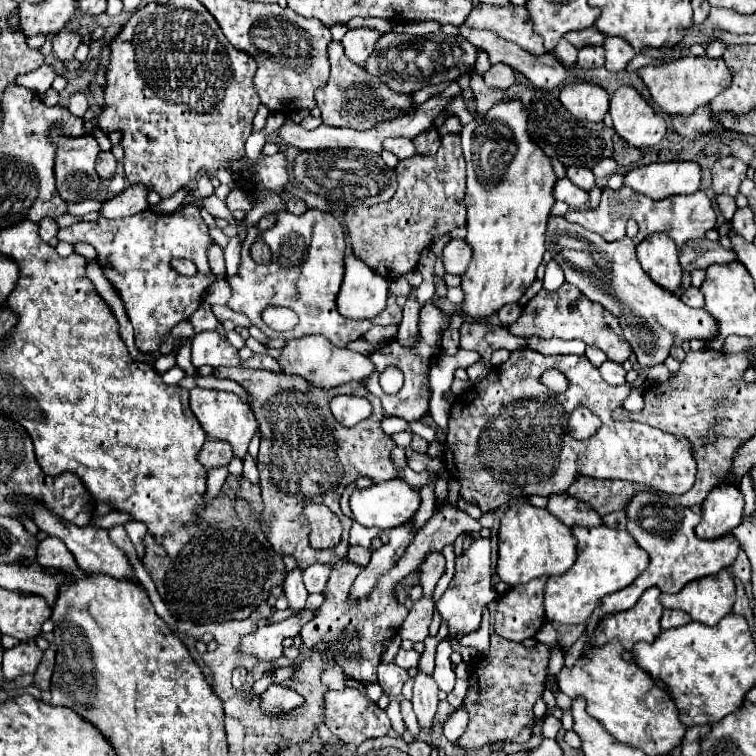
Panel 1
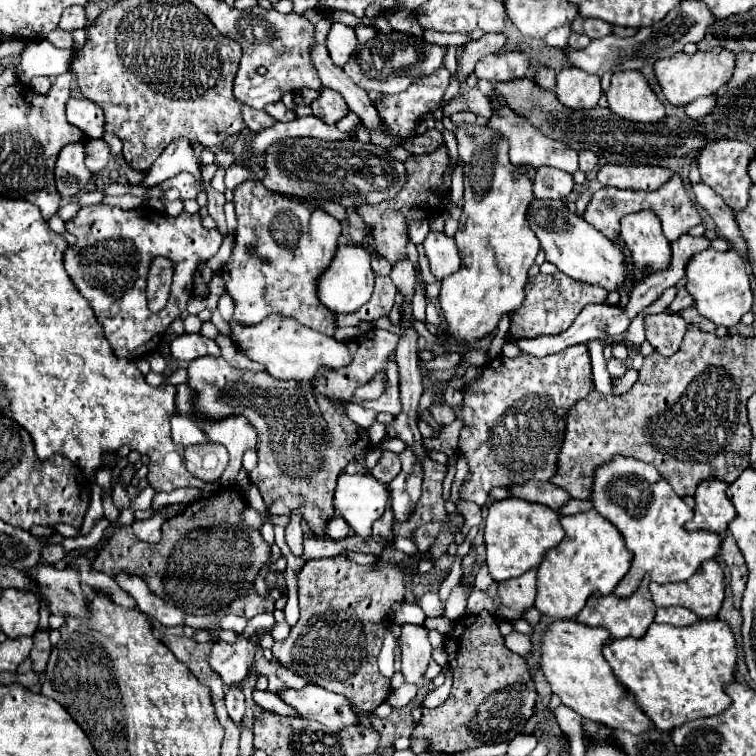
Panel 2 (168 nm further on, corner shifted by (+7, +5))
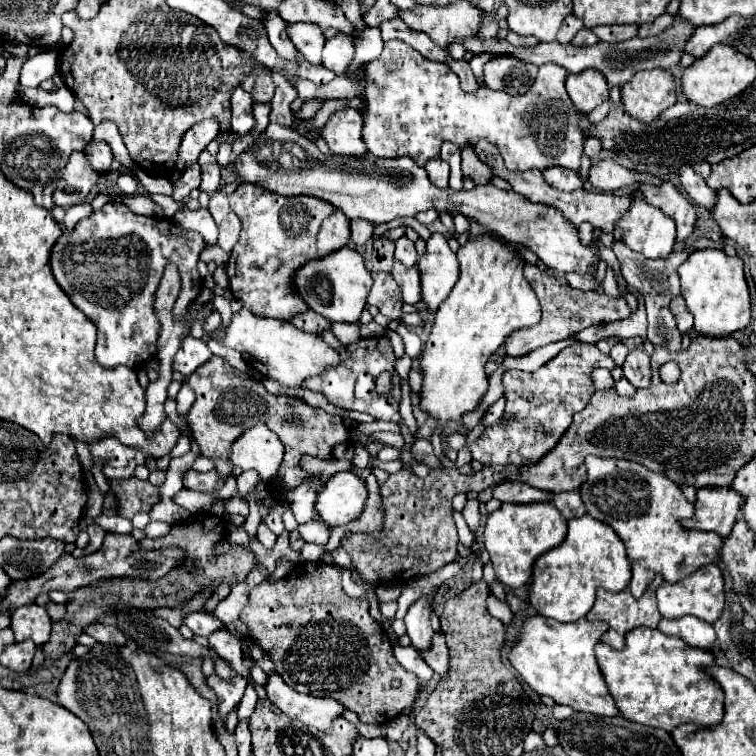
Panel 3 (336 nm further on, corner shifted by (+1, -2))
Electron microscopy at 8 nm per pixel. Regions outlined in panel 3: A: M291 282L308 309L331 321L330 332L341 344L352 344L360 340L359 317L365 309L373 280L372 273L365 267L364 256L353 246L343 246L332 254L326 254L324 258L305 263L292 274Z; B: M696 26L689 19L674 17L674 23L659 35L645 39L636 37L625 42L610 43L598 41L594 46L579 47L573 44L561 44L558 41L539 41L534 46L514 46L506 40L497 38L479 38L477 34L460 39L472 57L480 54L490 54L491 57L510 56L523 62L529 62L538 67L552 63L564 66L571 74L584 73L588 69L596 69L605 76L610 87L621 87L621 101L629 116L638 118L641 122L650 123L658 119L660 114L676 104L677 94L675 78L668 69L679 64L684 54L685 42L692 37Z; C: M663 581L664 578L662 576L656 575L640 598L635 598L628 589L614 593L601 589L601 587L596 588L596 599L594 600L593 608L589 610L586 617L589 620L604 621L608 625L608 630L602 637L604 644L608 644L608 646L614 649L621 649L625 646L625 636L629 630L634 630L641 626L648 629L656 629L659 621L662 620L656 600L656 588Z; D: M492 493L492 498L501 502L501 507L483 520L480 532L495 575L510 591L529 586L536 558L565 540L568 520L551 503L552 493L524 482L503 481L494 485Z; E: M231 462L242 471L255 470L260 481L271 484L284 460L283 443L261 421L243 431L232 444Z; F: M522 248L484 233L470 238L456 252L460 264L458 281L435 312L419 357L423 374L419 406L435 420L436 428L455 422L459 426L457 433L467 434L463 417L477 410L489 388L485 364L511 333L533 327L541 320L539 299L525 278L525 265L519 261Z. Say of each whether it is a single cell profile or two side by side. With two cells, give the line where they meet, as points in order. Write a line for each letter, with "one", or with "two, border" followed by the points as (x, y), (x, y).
A: two, border (358, 321), (334, 321), (331, 323)
B: two, border (667, 69), (639, 69), (622, 87)
C: one
D: two, border (550, 501), (532, 501), (529, 503), (504, 501), (501, 503)
E: one
F: one

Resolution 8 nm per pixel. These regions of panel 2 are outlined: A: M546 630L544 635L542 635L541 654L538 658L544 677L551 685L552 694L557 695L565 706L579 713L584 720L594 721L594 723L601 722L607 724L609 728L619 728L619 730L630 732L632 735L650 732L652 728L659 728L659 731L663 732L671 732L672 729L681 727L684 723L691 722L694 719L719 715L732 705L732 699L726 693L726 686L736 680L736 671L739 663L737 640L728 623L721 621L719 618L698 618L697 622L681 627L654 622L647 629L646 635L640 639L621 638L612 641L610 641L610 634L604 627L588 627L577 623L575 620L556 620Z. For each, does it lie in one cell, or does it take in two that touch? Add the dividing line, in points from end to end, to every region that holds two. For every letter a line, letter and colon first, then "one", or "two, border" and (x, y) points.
A: two, border (609, 642), (602, 647), (602, 656), (614, 676), (633, 695), (655, 727)

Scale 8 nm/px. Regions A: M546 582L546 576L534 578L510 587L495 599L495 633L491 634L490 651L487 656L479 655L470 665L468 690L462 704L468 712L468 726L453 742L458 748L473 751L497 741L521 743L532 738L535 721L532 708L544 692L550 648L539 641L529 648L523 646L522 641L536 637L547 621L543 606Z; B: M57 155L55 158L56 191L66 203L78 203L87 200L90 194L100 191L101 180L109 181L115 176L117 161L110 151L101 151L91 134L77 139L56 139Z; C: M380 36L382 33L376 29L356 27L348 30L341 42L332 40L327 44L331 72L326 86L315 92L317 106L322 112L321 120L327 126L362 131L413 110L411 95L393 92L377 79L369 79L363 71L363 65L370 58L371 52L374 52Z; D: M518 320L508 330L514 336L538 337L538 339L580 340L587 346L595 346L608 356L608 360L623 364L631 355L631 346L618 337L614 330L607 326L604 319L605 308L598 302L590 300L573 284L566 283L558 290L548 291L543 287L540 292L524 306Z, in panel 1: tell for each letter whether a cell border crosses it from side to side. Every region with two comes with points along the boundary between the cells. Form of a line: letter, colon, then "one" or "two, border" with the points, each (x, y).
A: two, border (495, 633), (497, 632), (506, 639), (512, 639), (521, 643)
B: two, border (100, 150), (94, 162), (94, 169), (101, 179)
C: two, border (341, 42), (343, 54), (352, 62), (362, 66)
D: one

